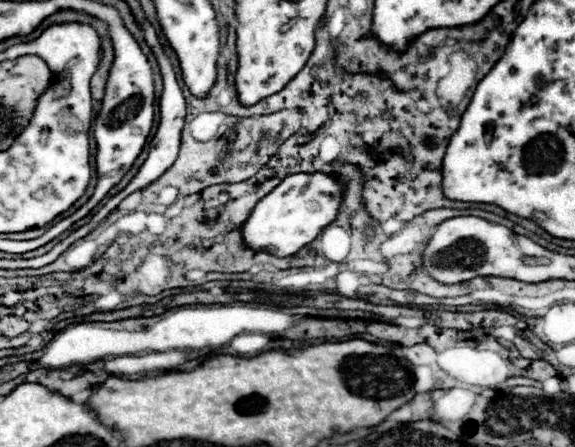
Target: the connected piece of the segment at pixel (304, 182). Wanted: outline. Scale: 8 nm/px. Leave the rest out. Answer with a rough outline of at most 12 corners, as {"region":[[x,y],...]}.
{"region":[[290,174],[258,200],[242,240],[294,256],[338,212],[344,186]]}

